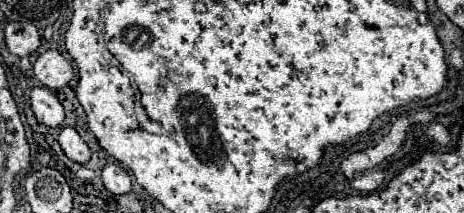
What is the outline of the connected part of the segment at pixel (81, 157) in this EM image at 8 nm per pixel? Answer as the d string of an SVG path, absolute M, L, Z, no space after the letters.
M64 127L60 131L58 141L60 141L60 147L62 147L62 151L66 153L68 159L72 159L76 163L82 163L82 165L90 161L90 149L74 127Z

